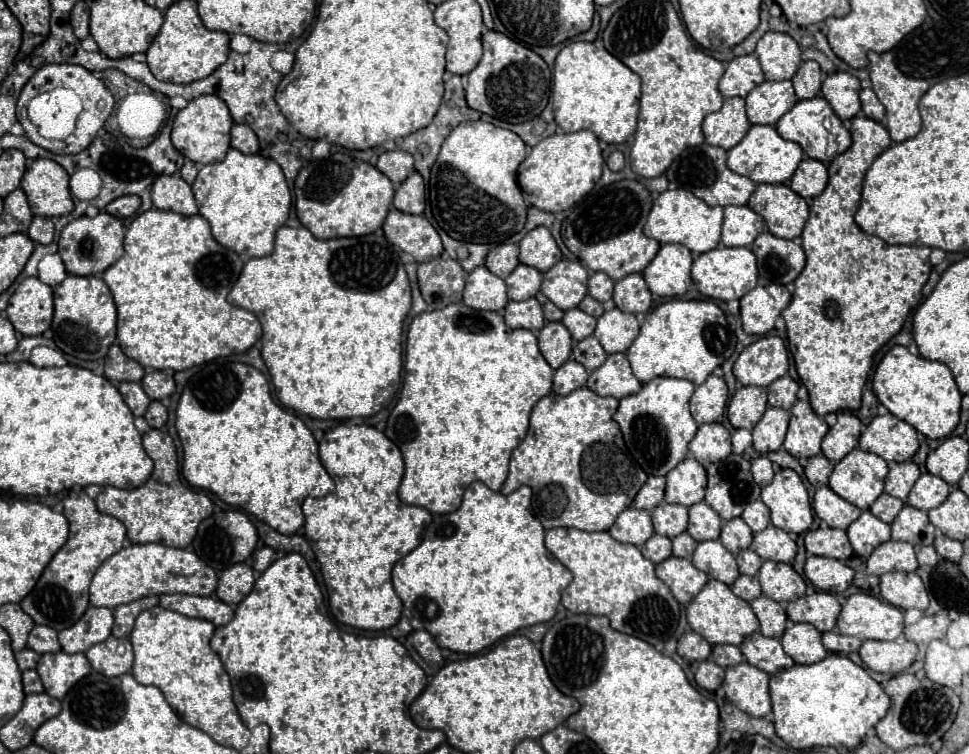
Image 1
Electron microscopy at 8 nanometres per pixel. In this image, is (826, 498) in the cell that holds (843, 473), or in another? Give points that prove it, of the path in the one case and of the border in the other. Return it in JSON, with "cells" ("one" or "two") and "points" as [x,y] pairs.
{"cells":"two","points":[[829,486],[834,493],[840,495],[848,503],[856,505],[862,511]]}

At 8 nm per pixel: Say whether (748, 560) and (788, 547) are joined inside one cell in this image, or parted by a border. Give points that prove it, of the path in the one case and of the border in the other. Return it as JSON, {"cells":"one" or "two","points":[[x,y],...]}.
{"cells":"two","points":[[751,548],[760,557],[762,557],[762,559],[765,560]]}

